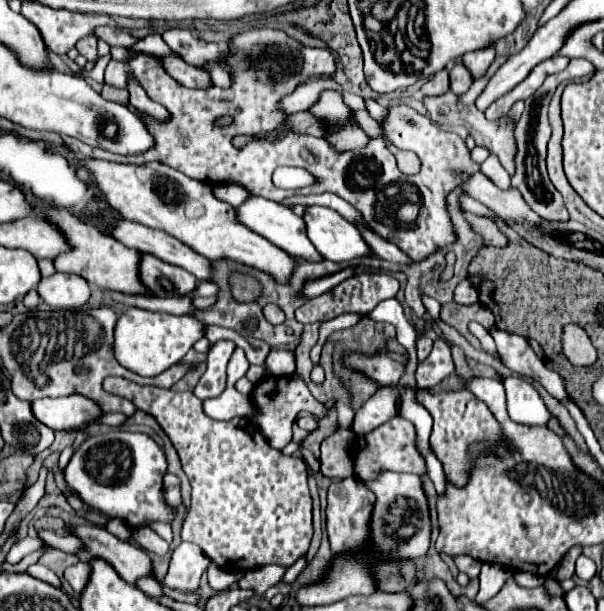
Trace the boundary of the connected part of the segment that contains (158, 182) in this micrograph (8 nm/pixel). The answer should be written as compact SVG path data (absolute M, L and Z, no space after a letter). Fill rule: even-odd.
M79 157L79 165L91 173L101 197L129 221L167 231L169 235L209 259L227 257L251 265L259 271L267 271L279 283L287 283L289 275L295 269L295 261L283 249L273 247L273 243L269 243L265 237L253 233L251 229L245 229L245 225L235 219L235 209L215 199L211 185L207 183L191 179L181 171L155 161L145 165L129 165Z

